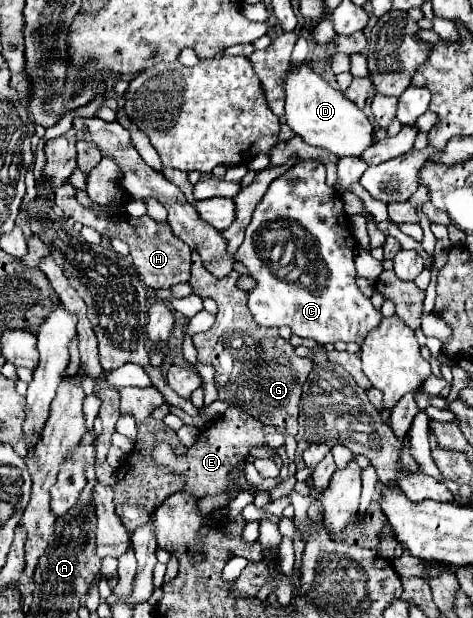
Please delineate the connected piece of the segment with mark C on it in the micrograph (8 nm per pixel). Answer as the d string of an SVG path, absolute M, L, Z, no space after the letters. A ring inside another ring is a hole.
M301 160L295 166L291 166L285 174L281 174L281 178L275 178L269 184L269 190L265 192L265 198L261 198L261 202L257 204L257 210L253 210L253 218L251 224L245 230L245 240L239 246L235 260L243 262L243 266L249 271L249 276L255 280L255 288L249 290L247 296L247 306L249 312L253 314L253 320L259 326L289 326L293 330L293 334L301 336L301 338L311 338L319 344L329 344L329 342L361 342L371 330L373 326L377 326L381 322L381 312L373 308L371 300L365 298L359 290L359 286L355 284L355 266L353 266L353 258L355 258L355 250L357 248L357 240L353 238L347 222L345 222L345 210L343 210L343 202L341 196L327 186L325 182L325 164L319 160ZM301 234L305 234L305 240L309 244L313 244L313 254L315 254L315 262L317 262L317 270L295 270L289 276L279 276L279 260L283 254L283 240L289 236L299 238Z

